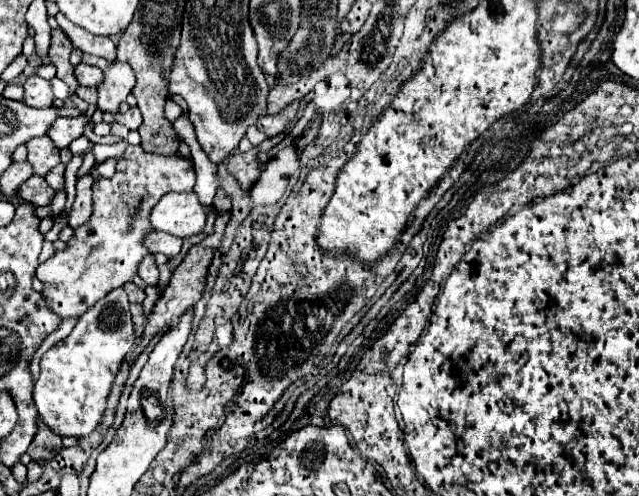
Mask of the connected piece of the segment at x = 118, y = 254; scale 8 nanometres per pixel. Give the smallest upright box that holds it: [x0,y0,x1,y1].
[37,145,195,317]

